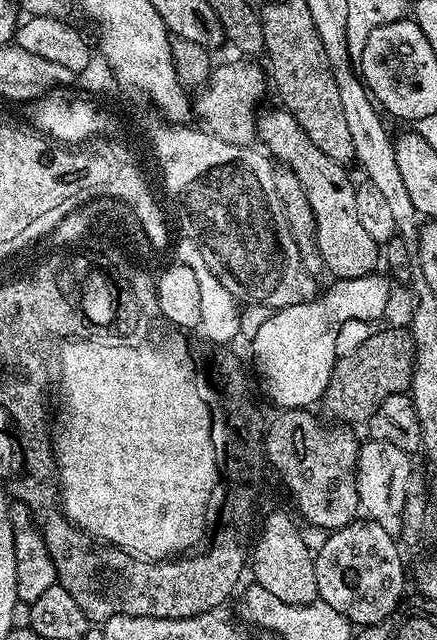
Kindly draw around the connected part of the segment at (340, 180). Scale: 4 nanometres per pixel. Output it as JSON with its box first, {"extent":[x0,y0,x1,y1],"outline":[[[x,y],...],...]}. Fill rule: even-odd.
{"extent":[257,106,381,280],"outline":[[[275,106],[272,112],[261,116],[257,120],[258,143],[295,175],[297,182],[301,182],[301,190],[305,190],[305,198],[309,198],[324,269],[341,280],[372,275],[378,269],[375,267],[381,264],[381,245],[365,231],[365,226],[361,226],[361,217],[357,215],[357,184],[351,181],[348,169],[329,158],[329,154],[317,150],[317,146],[309,142],[309,134],[301,130],[297,118],[293,118],[286,108]]]}

